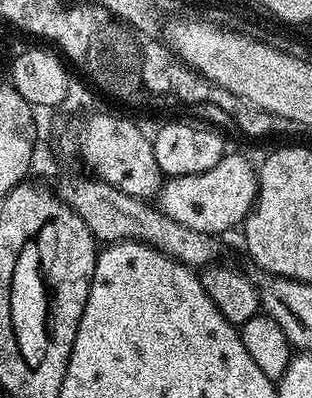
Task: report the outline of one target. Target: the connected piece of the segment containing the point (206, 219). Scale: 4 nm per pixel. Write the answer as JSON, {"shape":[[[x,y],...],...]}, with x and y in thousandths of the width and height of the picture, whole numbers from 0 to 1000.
{"shape":[[[721,384],[712,405],[699,405],[686,425],[660,425],[660,435],[529,447],[513,462],[506,525],[532,535],[545,555],[596,565],[596,575],[702,593],[705,580],[731,580],[740,570],[766,573],[795,548],[808,513],[821,508],[824,477],[824,422],[804,420],[769,389]]]}

